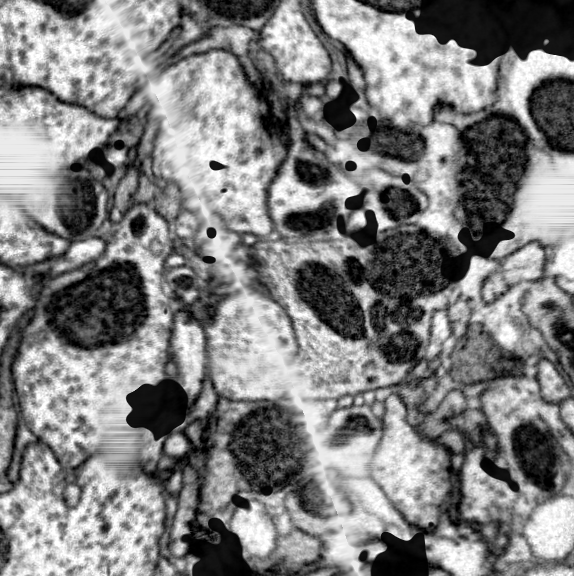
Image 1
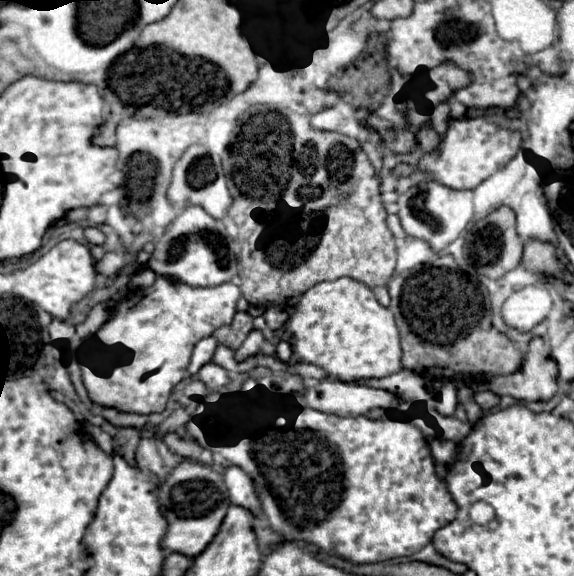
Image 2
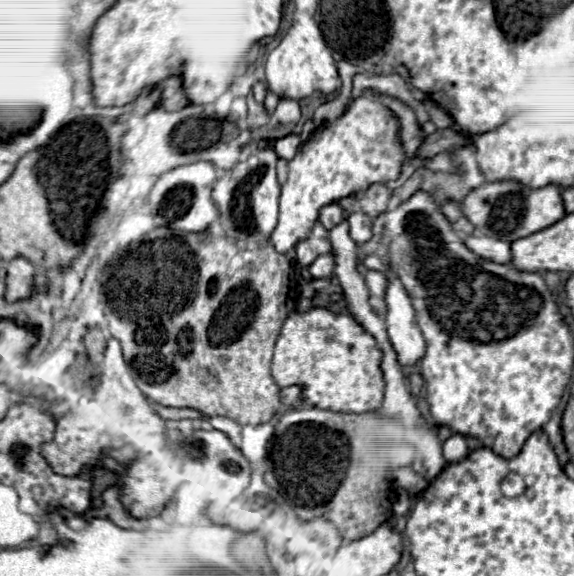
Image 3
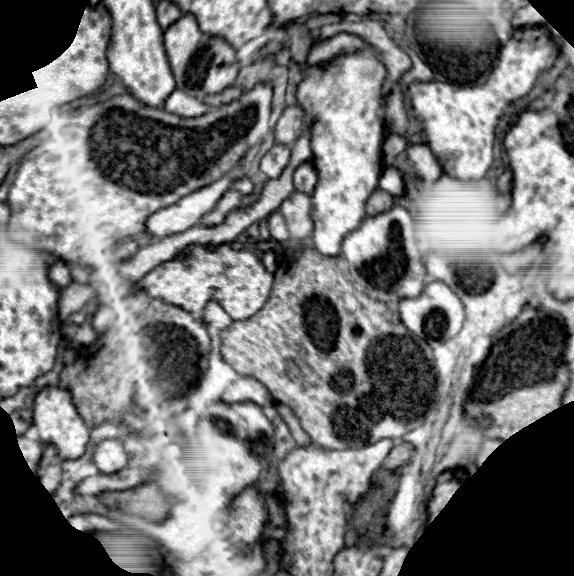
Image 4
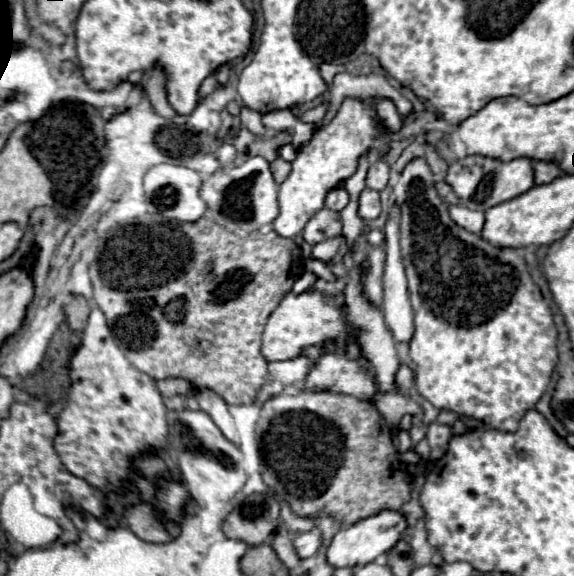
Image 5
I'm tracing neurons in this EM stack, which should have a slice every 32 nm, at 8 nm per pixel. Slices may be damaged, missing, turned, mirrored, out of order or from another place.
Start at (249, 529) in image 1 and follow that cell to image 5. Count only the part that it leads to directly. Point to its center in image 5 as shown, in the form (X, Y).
(307, 544)

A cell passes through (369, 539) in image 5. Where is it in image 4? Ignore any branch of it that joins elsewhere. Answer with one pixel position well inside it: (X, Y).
(56, 420)

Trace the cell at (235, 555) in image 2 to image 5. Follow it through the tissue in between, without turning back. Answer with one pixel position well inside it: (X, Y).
(540, 216)

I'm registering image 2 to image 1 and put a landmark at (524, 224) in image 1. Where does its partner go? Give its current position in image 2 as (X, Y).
(219, 45)

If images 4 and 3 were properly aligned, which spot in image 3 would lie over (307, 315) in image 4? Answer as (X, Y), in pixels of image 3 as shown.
(244, 321)

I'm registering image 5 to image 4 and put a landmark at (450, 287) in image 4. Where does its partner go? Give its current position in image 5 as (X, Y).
(184, 166)

